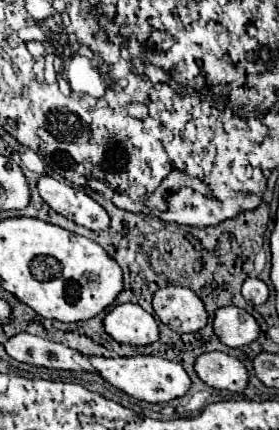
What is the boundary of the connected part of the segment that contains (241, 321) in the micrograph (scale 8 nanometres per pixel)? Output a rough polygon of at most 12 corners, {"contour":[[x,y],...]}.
{"contour":[[221,307],[215,335],[243,347],[261,333],[257,319],[239,307]]}

